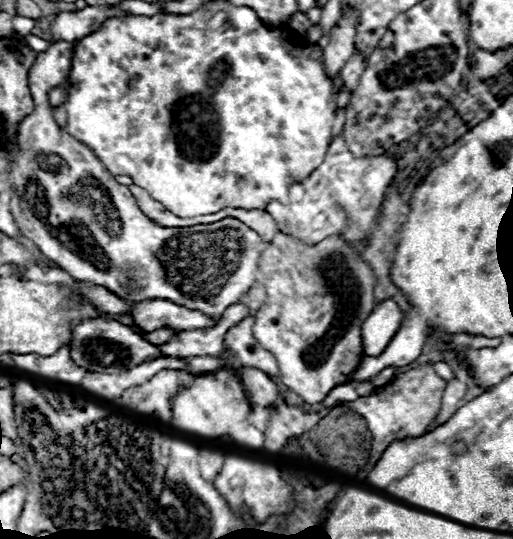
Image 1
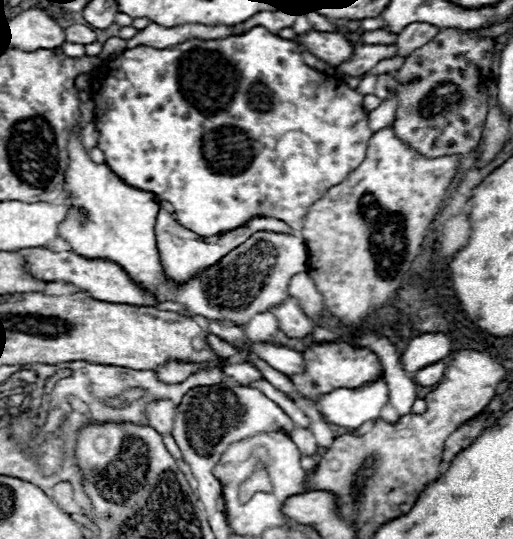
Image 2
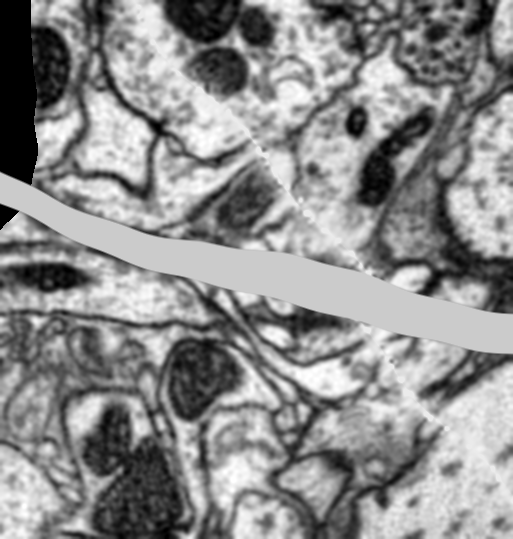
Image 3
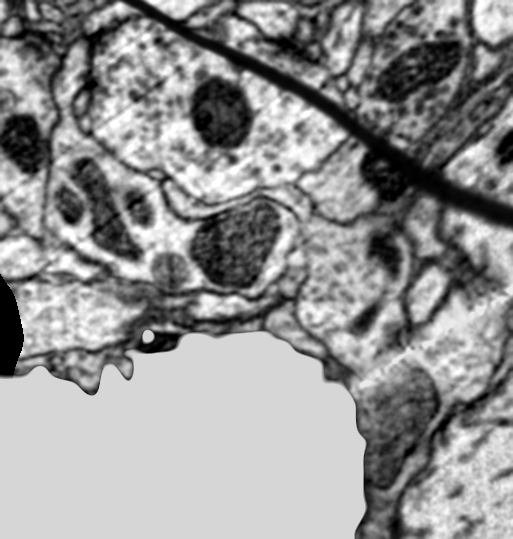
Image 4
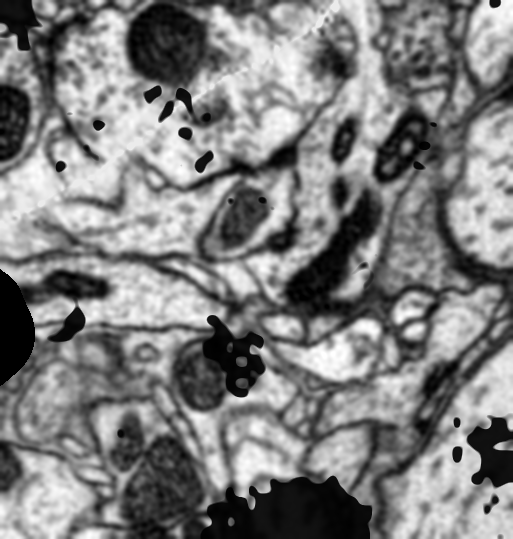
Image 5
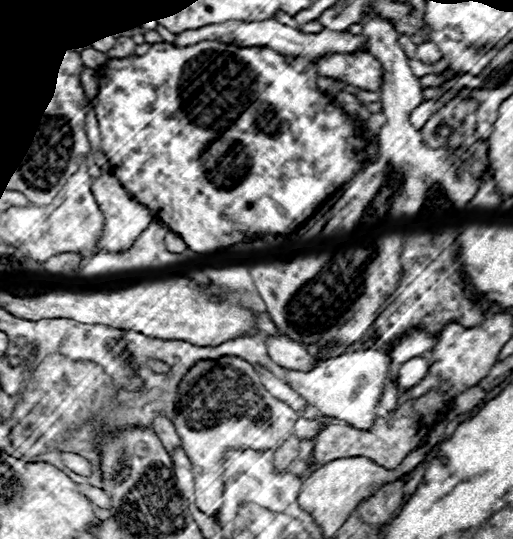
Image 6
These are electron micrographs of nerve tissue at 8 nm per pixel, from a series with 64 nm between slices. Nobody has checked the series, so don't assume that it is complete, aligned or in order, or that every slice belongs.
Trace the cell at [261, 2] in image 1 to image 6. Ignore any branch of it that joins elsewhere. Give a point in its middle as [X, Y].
[363, 71]

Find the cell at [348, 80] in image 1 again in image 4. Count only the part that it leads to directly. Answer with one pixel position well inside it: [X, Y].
[359, 66]

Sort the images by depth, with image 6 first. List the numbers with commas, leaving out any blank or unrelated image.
6, 5, 3, 2, 4, 1

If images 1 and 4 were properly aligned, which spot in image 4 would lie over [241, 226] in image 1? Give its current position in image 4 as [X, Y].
[275, 205]

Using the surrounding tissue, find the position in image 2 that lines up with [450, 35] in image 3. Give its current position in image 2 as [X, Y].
[455, 103]

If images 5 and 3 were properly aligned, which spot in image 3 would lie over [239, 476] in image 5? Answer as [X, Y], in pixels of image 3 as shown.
[221, 491]

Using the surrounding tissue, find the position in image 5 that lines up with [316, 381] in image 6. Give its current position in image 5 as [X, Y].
[318, 352]

